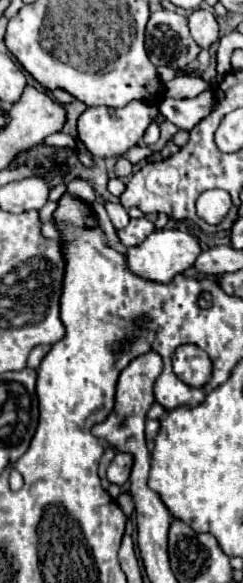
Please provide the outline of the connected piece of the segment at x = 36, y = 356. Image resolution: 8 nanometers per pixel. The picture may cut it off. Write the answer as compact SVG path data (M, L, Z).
M39 345L39 347L35 347L35 349L31 351L31 355L29 355L27 367L31 367L31 369L39 369L39 365L41 365L43 357L47 355L47 351L49 351L49 347L47 347L47 345Z

